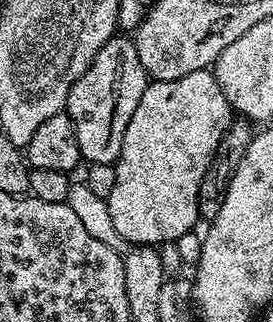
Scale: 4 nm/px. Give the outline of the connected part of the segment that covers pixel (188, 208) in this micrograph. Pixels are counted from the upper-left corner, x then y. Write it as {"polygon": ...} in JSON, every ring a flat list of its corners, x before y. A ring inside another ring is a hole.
{"polygon":[[196,70,192,74,184,74,184,78,172,78,171,80,156,80,147,83,144,94,140,94,140,102,136,105,136,111,132,114,132,122,128,122,128,130,124,130,124,142,122,149,118,155,118,159,114,164,116,170,116,186,112,190,109,198,110,213,112,214,112,223,116,225,116,231,120,233,120,238,126,240,130,246,163,246,162,244,175,242,182,235,195,231,196,225,199,223,198,203,196,202,196,194,200,194,200,178,204,178,204,174,208,170,208,166,212,162,212,158,216,154,216,150,220,146,220,142,224,138,224,134,230,128,232,123,232,109,228,98,224,98,224,90,220,90,220,82,216,82,213,71]]}

